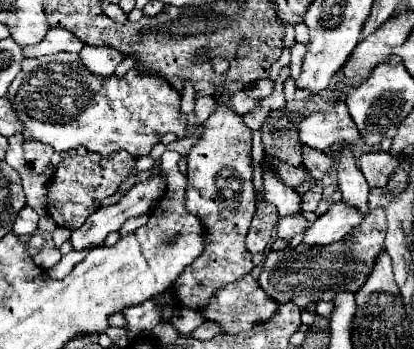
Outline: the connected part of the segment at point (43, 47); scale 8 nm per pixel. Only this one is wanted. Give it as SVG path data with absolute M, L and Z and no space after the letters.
M48 29L46 37L38 45L24 47L22 53L26 57L40 57L40 55L50 55L50 53L58 53L58 51L78 53L82 49L82 45L84 43L66 29Z

